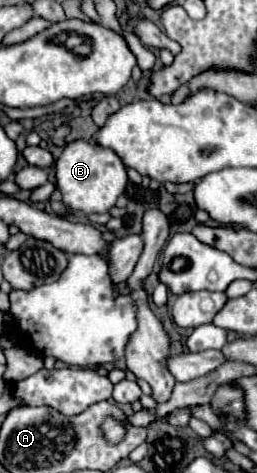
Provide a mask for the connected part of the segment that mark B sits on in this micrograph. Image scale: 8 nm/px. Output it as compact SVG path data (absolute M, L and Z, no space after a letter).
M75 139L65 145L61 157L55 161L55 181L63 201L71 209L81 209L85 213L107 213L125 191L127 171L115 151L87 139Z

